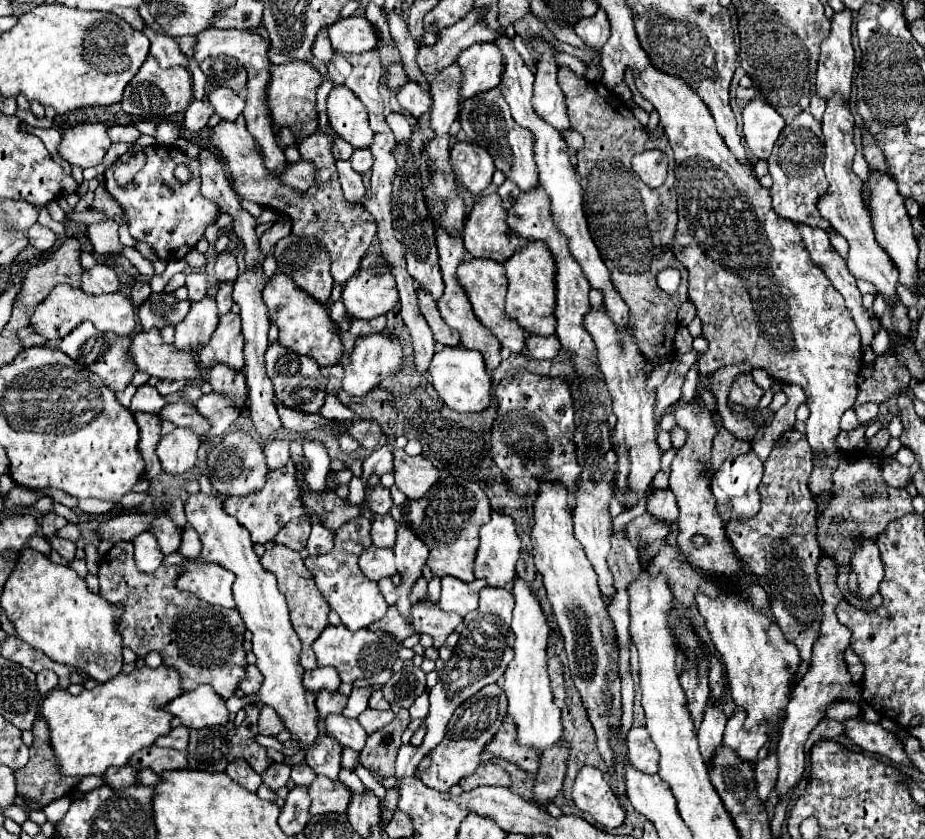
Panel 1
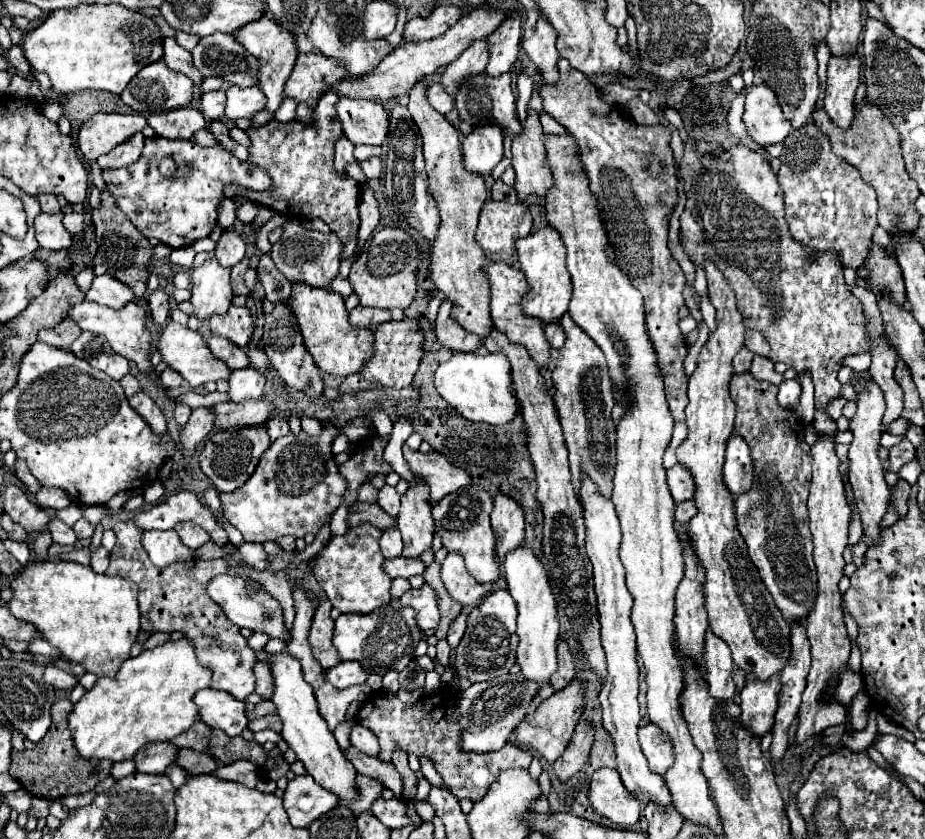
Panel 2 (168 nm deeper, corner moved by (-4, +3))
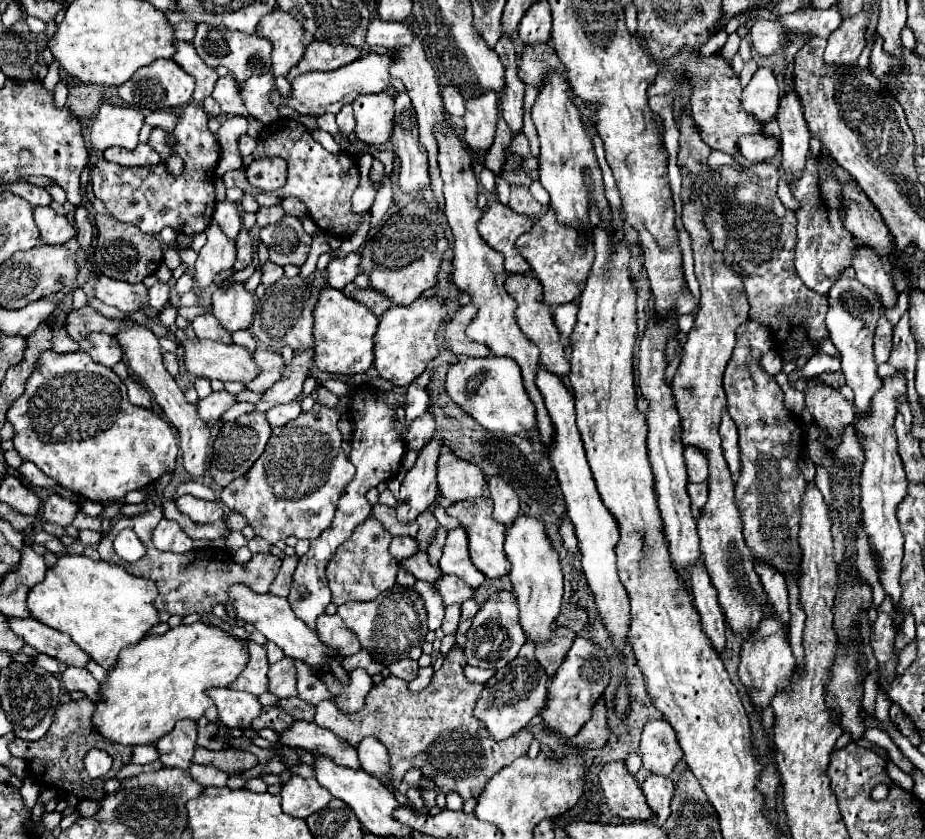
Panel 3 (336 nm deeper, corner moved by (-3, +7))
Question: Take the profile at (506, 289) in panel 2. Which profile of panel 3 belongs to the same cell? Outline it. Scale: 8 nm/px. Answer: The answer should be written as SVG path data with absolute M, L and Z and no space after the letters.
M523 273L523 275L507 275L505 281L505 289L507 293L517 299L517 321L521 331L539 347L541 351L541 363L555 375L567 375L567 371L571 369L569 361L565 359L565 343L563 337L559 335L559 329L555 327L553 319L551 319L551 307L547 307L543 303L543 289L541 283L531 275L531 273Z

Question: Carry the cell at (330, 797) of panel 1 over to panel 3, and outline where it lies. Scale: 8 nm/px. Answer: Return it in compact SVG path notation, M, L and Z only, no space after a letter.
M457 645L447 653L443 667L435 671L425 689L409 691L403 679L389 675L371 689L367 705L359 713L345 715L339 713L333 701L321 701L317 705L315 723L341 735L343 741L355 748L370 735L383 741L391 757L391 779L395 785L399 785L409 767L417 767L423 777L435 781L439 793L447 795L449 791L455 791L463 799L477 799L495 771L511 765L517 757L527 753L533 735L529 729L523 729L499 743L491 739L491 733L473 715L475 703L485 685L469 681L463 675L465 665L463 647Z

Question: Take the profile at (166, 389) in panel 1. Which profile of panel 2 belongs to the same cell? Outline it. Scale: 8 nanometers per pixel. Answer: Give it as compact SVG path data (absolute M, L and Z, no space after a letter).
M166 367L166 369L162 371L160 381L162 381L162 385L164 385L168 391L174 391L174 389L182 387L182 377L180 377L174 369L170 369L170 367Z

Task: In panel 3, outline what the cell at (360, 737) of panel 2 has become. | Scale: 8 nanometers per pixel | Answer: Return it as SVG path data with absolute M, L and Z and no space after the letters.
M365 737L359 747L359 763L361 769L367 771L371 777L377 777L385 787L391 789L389 783L389 753L383 743L379 743L375 737Z

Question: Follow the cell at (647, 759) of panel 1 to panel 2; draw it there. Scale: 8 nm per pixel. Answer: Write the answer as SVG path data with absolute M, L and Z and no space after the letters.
M648 723L648 725L640 727L638 737L640 737L642 753L646 755L646 759L650 763L650 771L664 775L674 763L672 743L670 743L668 735L664 735L656 725Z

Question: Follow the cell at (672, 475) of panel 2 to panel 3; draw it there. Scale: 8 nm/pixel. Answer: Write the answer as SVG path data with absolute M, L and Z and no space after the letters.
M685 447L685 463L689 473L689 483L701 483L707 479L707 455L695 451L695 447Z

